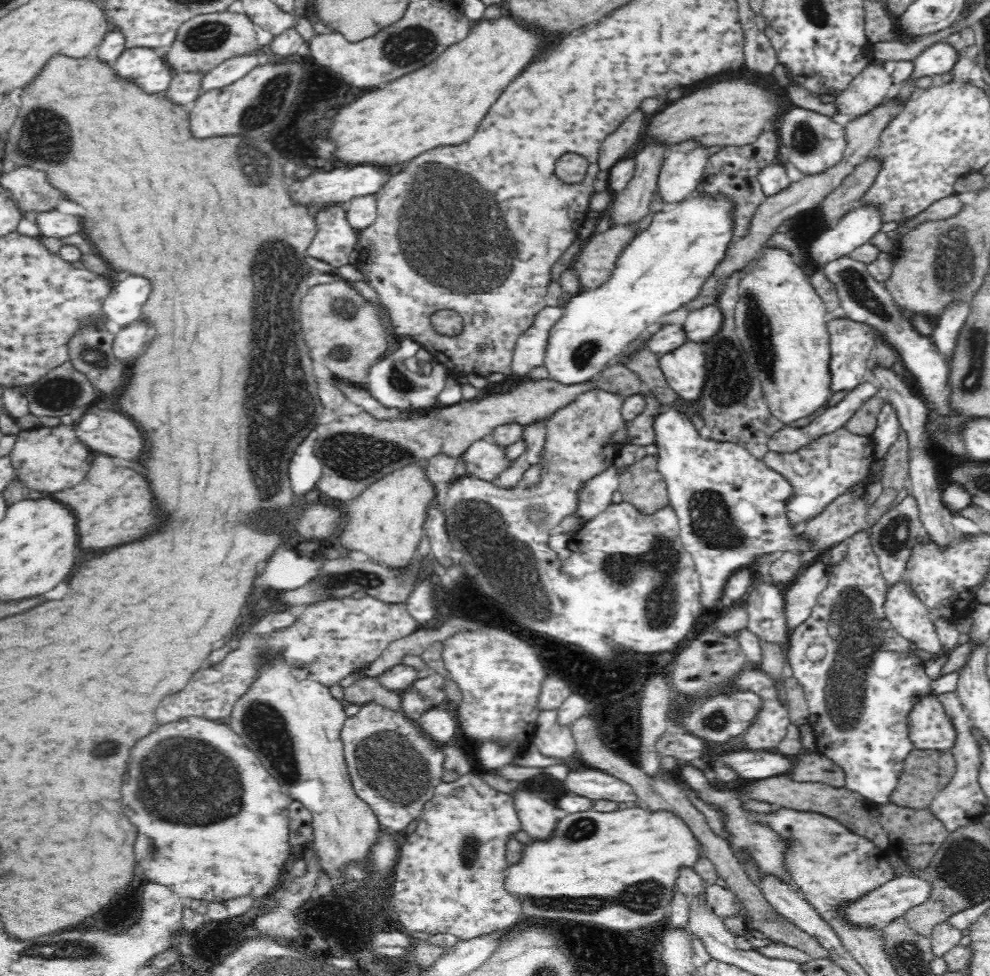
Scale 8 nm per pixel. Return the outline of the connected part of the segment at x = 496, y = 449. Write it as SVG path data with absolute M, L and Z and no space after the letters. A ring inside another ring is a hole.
M488 435L472 443L462 454L466 472L487 481L496 478L508 464L505 448L498 446Z

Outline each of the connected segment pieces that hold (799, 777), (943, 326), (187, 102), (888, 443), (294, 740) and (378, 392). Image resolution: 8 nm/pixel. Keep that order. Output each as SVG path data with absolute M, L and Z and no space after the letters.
M804 754L792 768L792 780L796 782L824 782L833 788L844 788L846 778L844 771L834 762L820 754Z
M962 302L958 306L946 308L946 312L939 316L938 326L934 328L930 338L944 358L952 358L958 332L962 330L968 314L970 314L970 306L968 302Z
M174 73L170 86L164 91L165 98L181 107L191 107L204 93L200 85L202 77L202 73Z
M890 402L884 403L882 406L875 429L872 436L875 444L874 462L884 462L888 449L896 444L896 440L899 440L902 434L897 412Z
M282 658L262 668L260 676L254 678L245 694L235 702L231 717L226 723L232 731L240 734L244 744L280 782L282 790L294 800L302 802L312 812L312 826L316 836L312 846L316 850L318 865L332 878L340 878L342 866L347 866L348 862L363 861L368 857L368 852L379 840L382 826L370 806L355 794L349 776L341 739L341 730L347 719L342 700L338 701L332 697L330 689L322 683L314 680L296 680L292 676L292 669L293 667Z
M401 339L400 348L392 354L380 359L374 366L370 367L367 374L365 388L369 393L385 407L397 408L400 410L408 409L425 409L434 405L441 405L438 395L444 390L448 373L446 368L435 362L433 371L429 376L423 375L422 372L411 372L406 366L405 361L408 358L415 357L420 350L420 344L412 339Z

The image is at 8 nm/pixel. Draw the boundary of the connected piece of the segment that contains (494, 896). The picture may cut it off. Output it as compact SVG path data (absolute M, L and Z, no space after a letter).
M466 774L461 776L456 782L442 782L436 785L433 797L429 802L426 802L423 812L416 824L416 830L410 834L405 834L401 843L401 851L399 859L392 874L392 911L394 917L398 921L399 929L407 933L426 932L431 935L448 933L459 938L459 940L467 941L481 936L491 935L498 930L509 930L510 927L518 922L521 918L520 901L512 894L506 892L504 888L504 878L506 878L506 848L508 840L515 837L515 834L521 829L521 822L517 816L512 794L506 794L493 790L484 778L480 778L478 774Z

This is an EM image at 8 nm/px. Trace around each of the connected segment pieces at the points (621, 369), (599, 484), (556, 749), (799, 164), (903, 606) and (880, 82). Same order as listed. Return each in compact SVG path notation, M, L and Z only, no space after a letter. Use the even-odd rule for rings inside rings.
M611 363L596 378L596 388L615 392L620 396L632 396L644 392L640 379L622 364Z
M612 464L608 470L590 478L579 491L578 504L576 504L578 528L585 522L596 518L597 514L613 503L612 494L619 487L619 475L616 470Z
M557 709L541 712L533 742L540 753L567 762L577 755L577 744L572 731L558 723Z
M799 106L792 107L781 117L778 124L781 160L789 160L806 175L814 175L838 164L846 148L845 127L815 110L806 110Z
M900 580L887 590L885 617L898 636L916 643L920 650L938 653L944 650L944 646L929 617L929 610L916 597L911 587Z
M873 59L868 66L852 79L852 82L836 97L836 114L854 114L860 117L882 104L893 84L884 62Z

